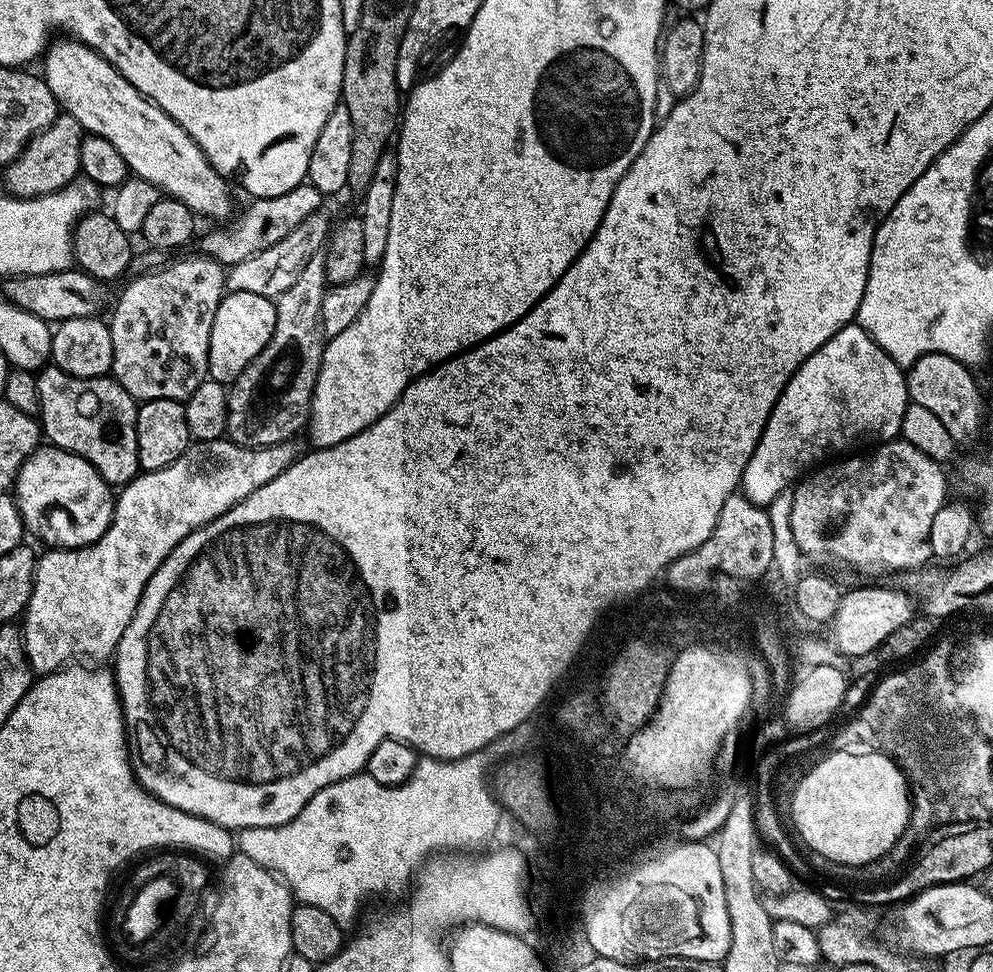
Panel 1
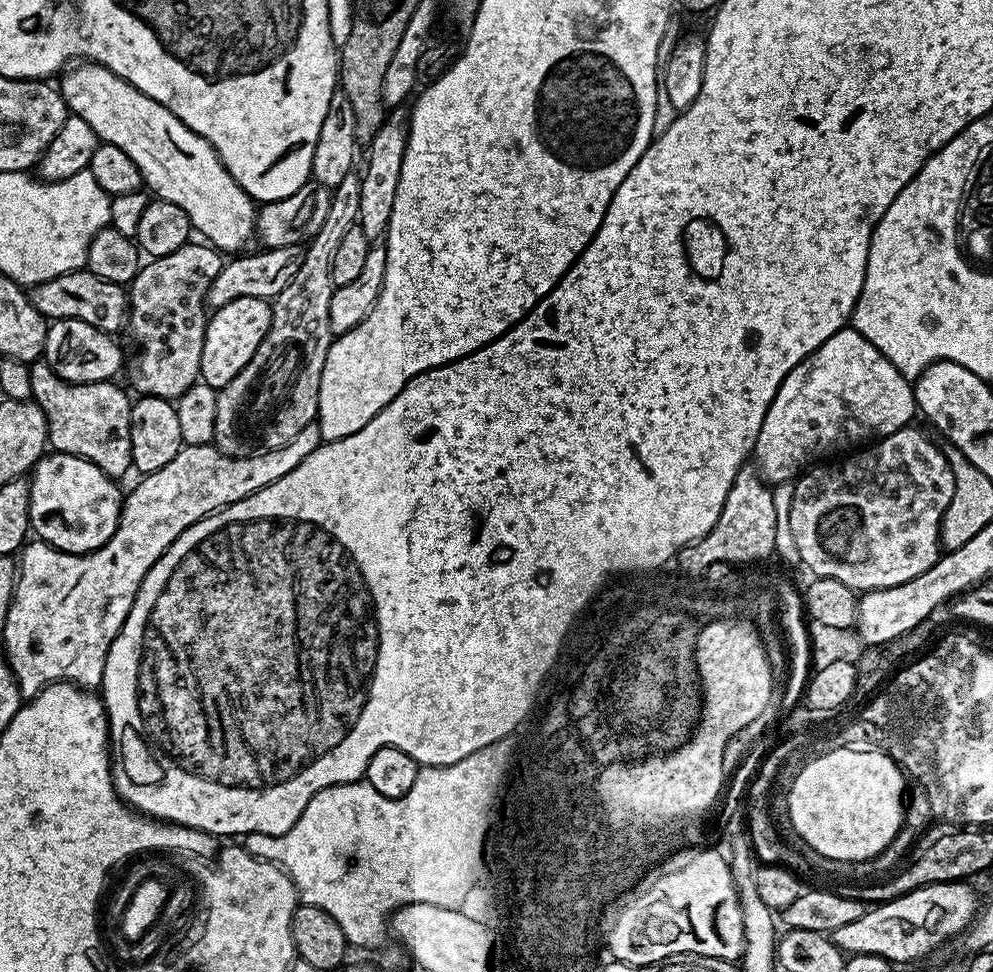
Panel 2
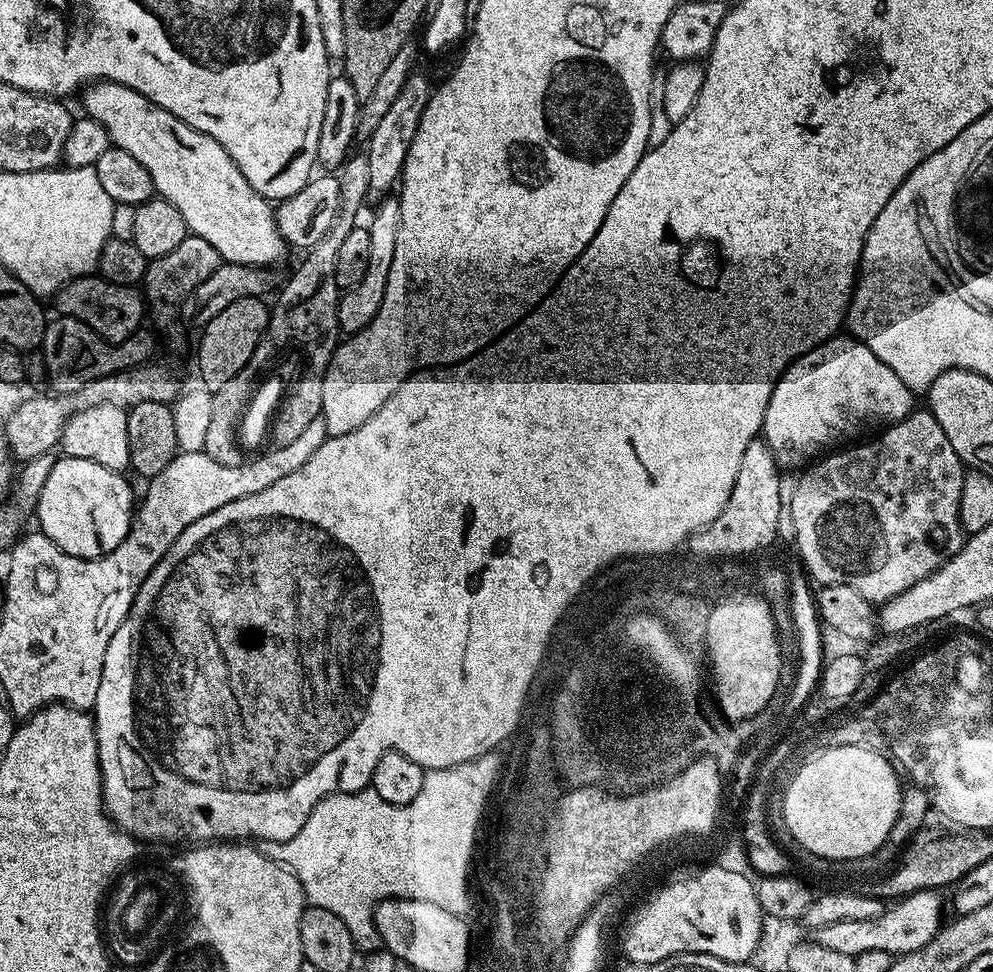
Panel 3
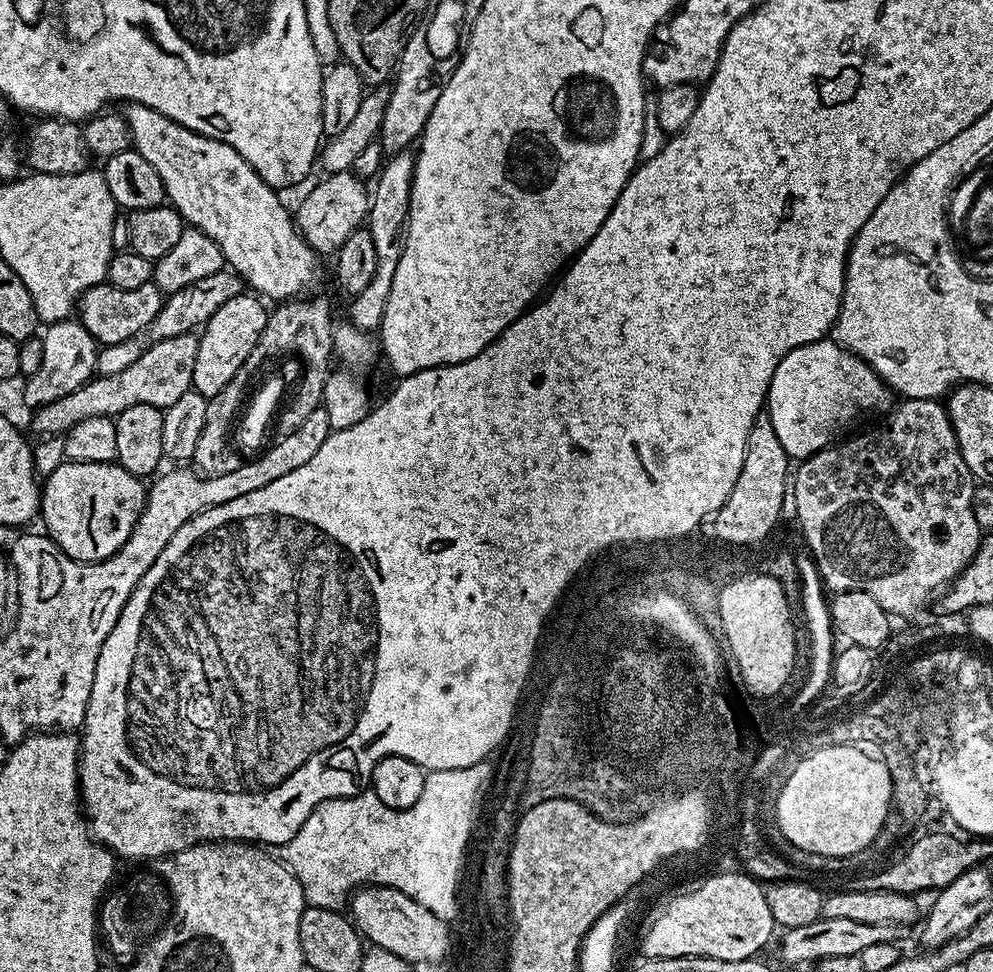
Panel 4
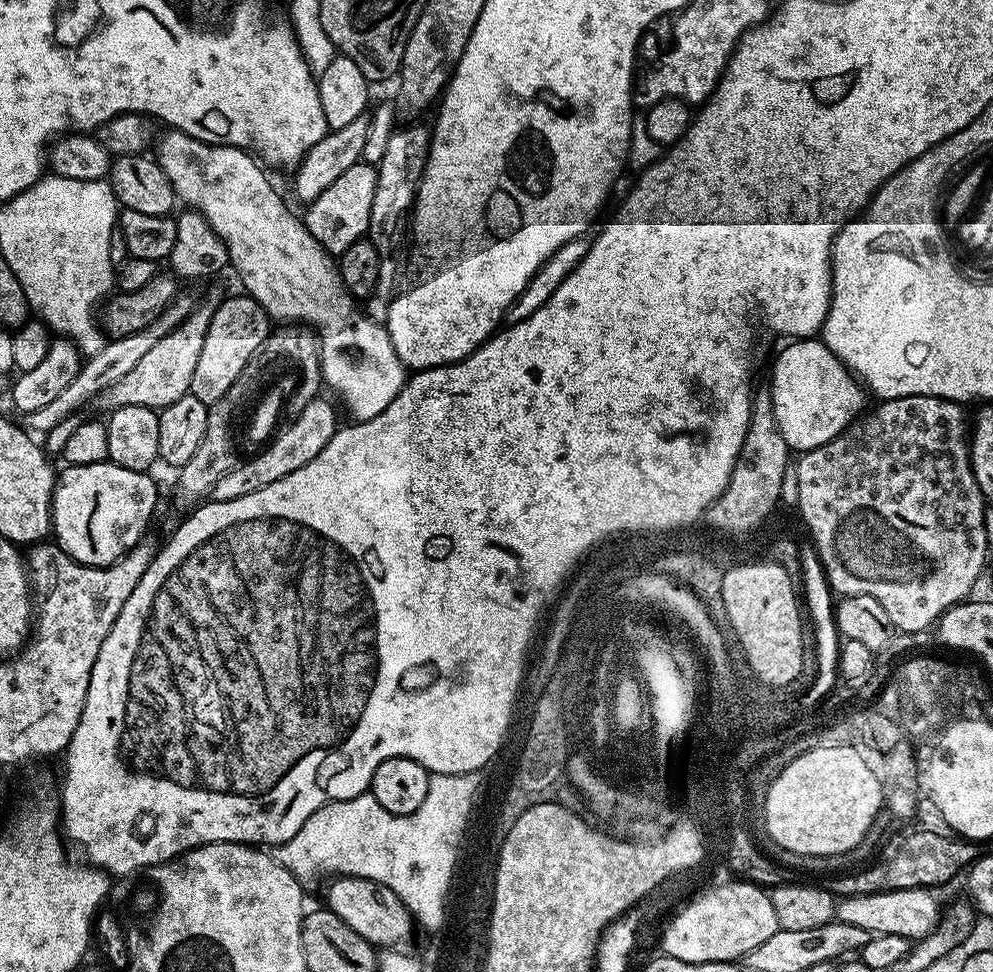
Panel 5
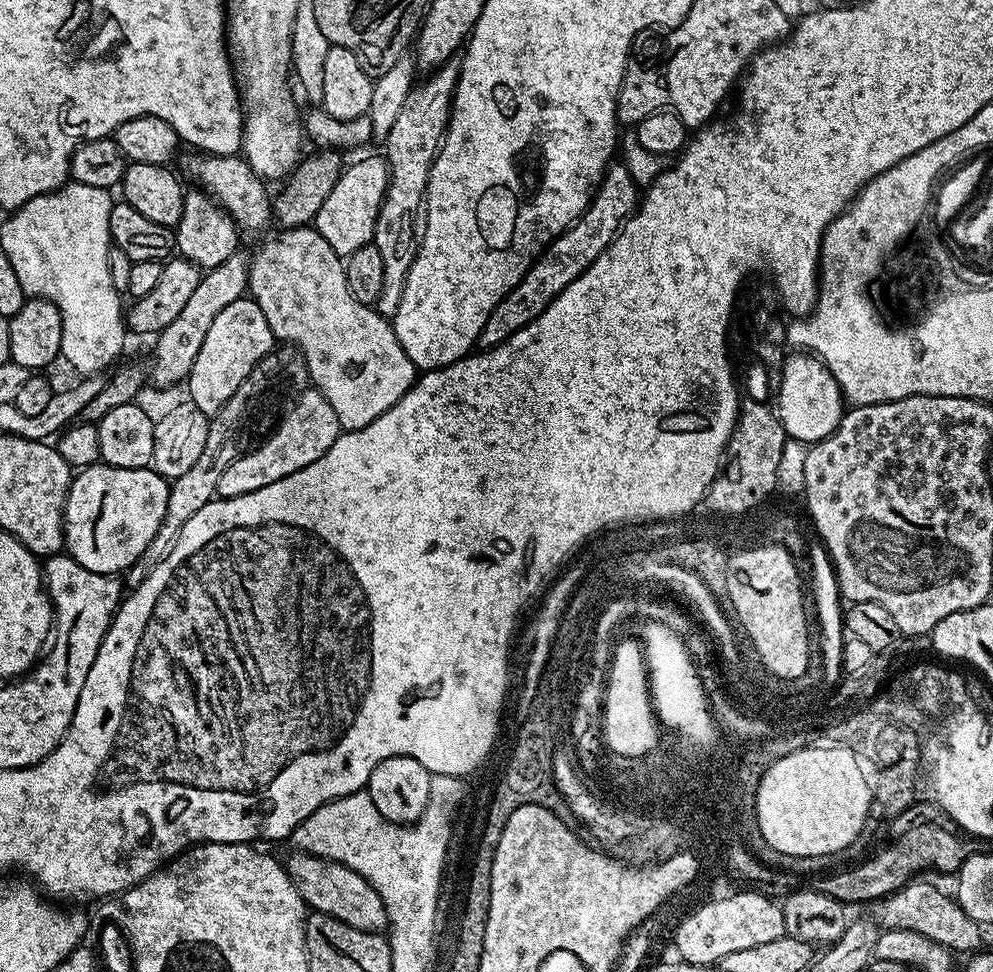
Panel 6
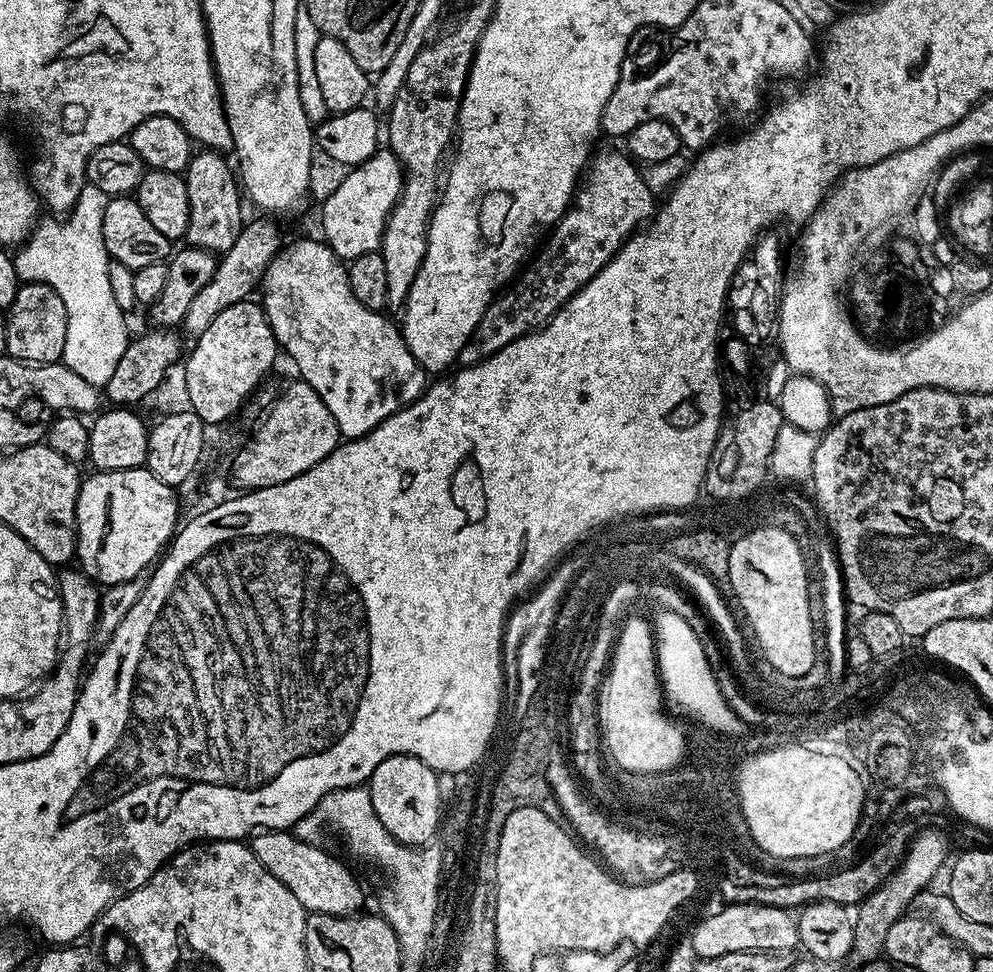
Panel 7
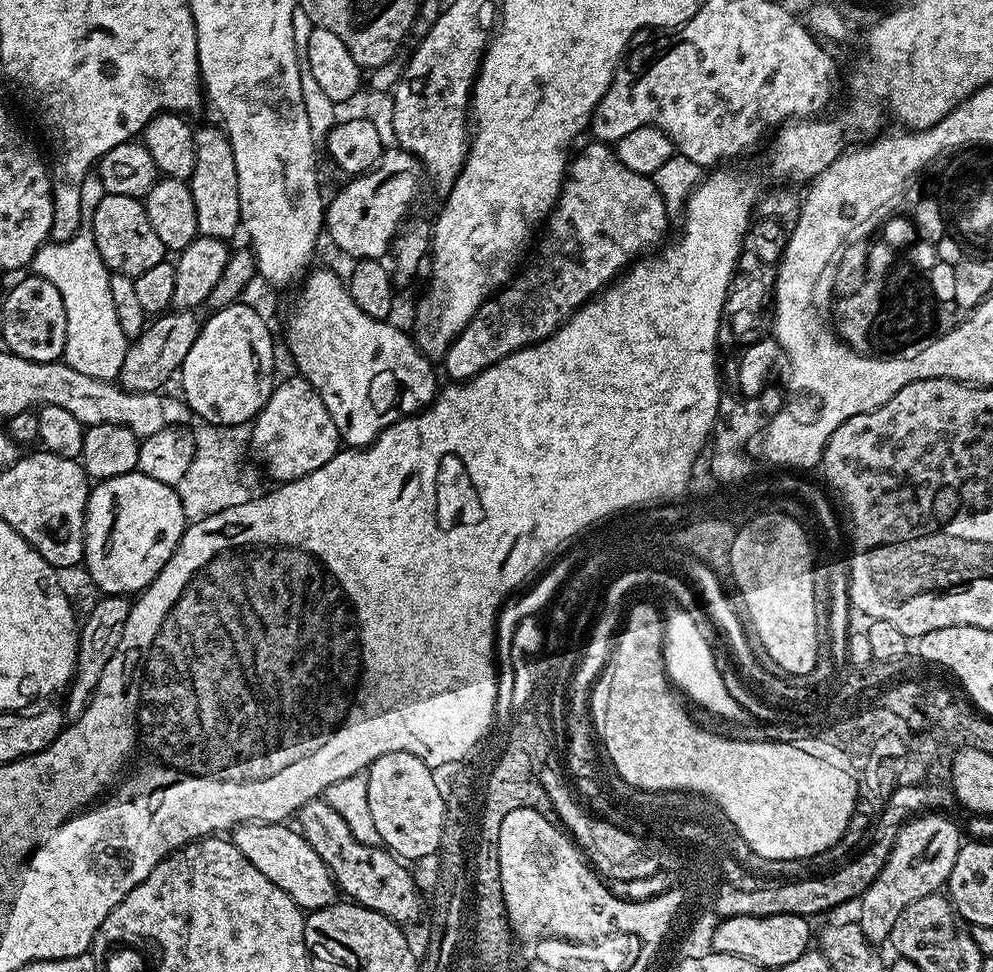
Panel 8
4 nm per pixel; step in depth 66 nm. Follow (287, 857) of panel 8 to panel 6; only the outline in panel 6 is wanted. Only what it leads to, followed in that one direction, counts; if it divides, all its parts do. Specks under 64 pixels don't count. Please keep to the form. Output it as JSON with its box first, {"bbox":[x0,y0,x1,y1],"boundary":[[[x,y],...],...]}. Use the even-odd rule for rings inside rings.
{"bbox":[286,851,388,932],"boundary":[[[293,851],[291,855],[292,857],[286,860],[288,877],[292,879],[298,894],[312,912],[333,916],[346,922],[346,926],[354,926],[358,930],[366,930],[367,932],[380,932],[388,924],[388,915],[378,890],[374,890],[374,886],[370,886],[370,882],[366,882],[366,878],[362,878],[362,874],[350,870],[346,865],[340,864],[336,860],[324,860],[321,856],[311,856],[298,851]]]}

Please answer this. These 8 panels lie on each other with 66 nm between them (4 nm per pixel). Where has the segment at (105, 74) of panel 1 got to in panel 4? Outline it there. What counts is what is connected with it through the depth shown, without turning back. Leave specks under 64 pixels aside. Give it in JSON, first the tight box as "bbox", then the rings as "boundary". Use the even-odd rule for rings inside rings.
{"bbox":[122,102,317,302],"boundary":[[[135,102],[127,105],[122,115],[128,121],[128,134],[131,147],[154,170],[158,170],[158,178],[162,178],[162,186],[167,203],[179,212],[185,225],[197,228],[202,234],[214,238],[224,255],[225,265],[235,272],[253,293],[272,302],[288,302],[299,297],[316,280],[317,253],[296,231],[296,222],[290,208],[280,201],[281,193],[268,185],[226,142],[211,140],[209,136],[200,136],[194,130],[166,118],[158,110],[145,104]]]}

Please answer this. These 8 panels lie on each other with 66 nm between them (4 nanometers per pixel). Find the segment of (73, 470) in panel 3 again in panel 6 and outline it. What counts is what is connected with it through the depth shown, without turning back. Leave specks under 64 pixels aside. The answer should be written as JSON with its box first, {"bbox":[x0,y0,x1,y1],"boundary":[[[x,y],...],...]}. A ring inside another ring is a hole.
{"bbox":[64,462,169,576],"boundary":[[[103,462],[91,464],[89,468],[81,468],[72,477],[72,484],[68,488],[68,497],[64,503],[64,542],[66,545],[67,555],[72,559],[77,560],[79,564],[86,570],[97,572],[103,576],[116,576],[117,574],[124,574],[132,566],[146,550],[150,542],[153,541],[154,536],[158,533],[159,524],[166,514],[167,496],[169,492],[169,481],[160,476],[159,473],[153,471],[151,467],[146,468],[115,468]]]}

